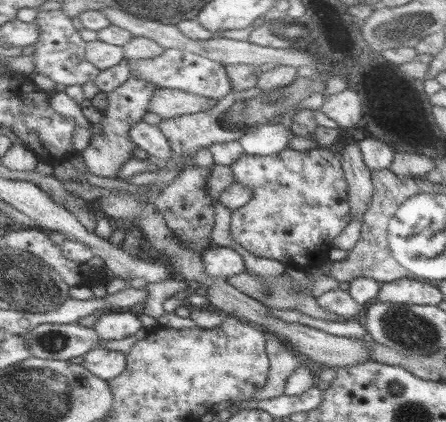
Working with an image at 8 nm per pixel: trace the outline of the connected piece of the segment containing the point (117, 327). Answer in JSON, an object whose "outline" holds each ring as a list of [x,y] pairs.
{"outline":[[[125,310],[98,313],[91,326],[100,340],[122,340],[136,334],[140,327],[142,324],[138,317]]]}

